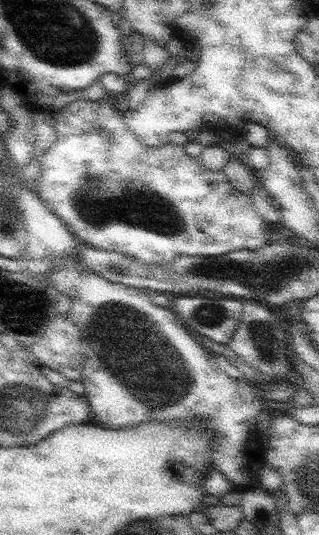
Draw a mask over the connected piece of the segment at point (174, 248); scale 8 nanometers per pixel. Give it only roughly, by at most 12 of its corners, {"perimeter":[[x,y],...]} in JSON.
{"perimeter":[[112,94],[54,113],[36,192],[81,243],[170,265],[270,242],[225,171]]}

